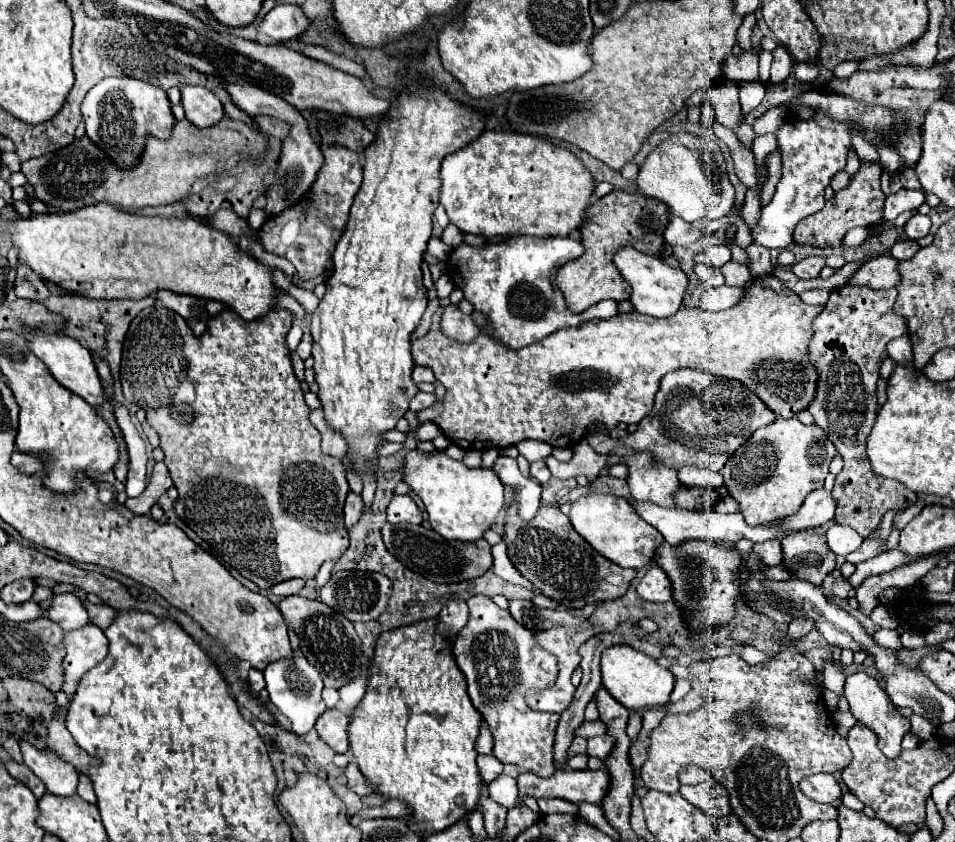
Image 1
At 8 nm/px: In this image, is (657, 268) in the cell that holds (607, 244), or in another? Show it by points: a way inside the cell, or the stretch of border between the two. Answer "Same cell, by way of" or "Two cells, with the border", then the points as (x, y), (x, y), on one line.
Two cells, with the border (630, 300), (631, 287), (620, 275), (618, 269), (616, 269), (612, 261), (614, 253), (623, 245), (632, 246), (634, 249), (648, 255), (659, 256)

